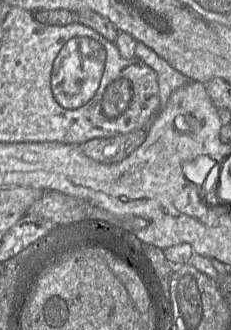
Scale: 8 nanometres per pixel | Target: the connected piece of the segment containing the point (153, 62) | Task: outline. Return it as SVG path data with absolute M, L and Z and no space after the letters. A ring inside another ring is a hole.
M137 42L135 57L151 67L158 76L161 108L166 105L171 94L190 80L173 68L167 61L142 42Z

